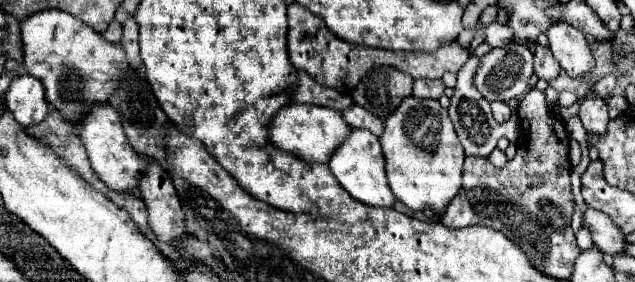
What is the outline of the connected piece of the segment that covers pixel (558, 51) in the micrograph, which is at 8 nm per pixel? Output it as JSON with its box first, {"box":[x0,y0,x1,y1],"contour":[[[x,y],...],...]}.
{"box":[547,22,595,78],"contour":[[[557,22],[547,30],[547,36],[555,60],[571,78],[581,78],[593,72],[595,58],[585,34],[579,28]]]}

